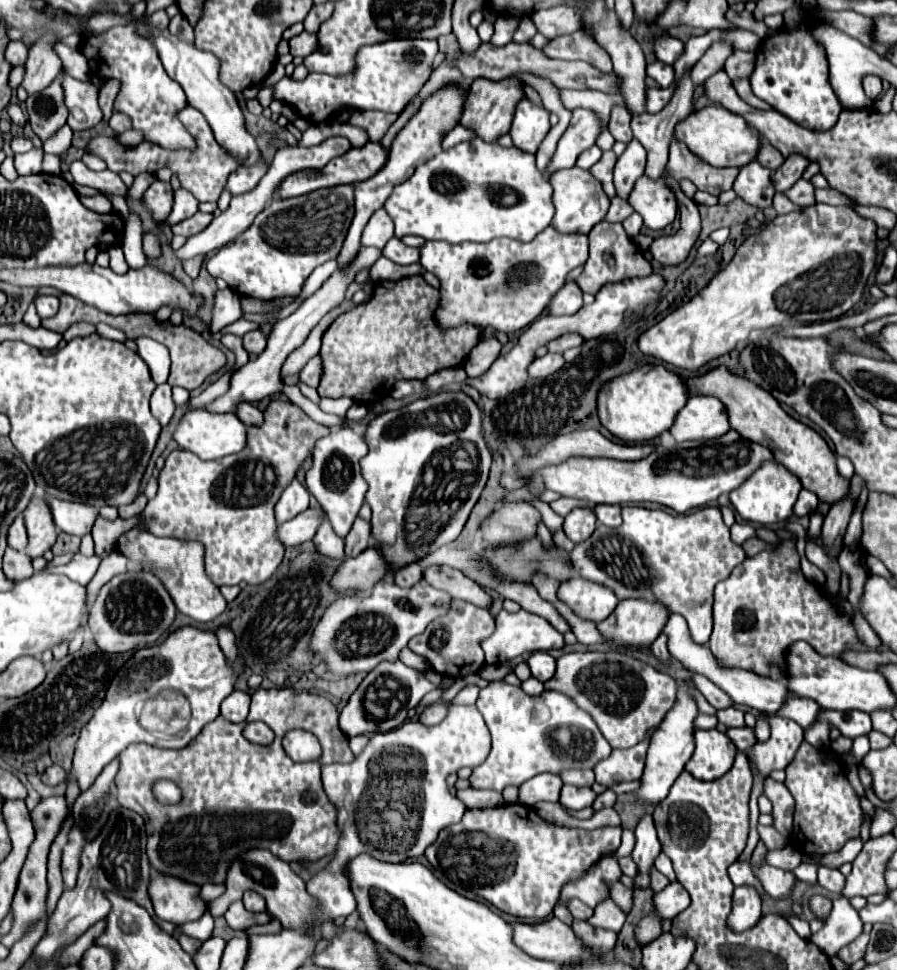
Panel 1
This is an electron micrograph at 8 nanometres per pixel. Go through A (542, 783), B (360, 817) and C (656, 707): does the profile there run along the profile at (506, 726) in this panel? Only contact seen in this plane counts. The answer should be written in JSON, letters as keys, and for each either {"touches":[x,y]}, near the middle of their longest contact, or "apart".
{"A":{"touches":[535,775]},"B":{"touches":[489,735]},"C":{"touches":[585,712]}}

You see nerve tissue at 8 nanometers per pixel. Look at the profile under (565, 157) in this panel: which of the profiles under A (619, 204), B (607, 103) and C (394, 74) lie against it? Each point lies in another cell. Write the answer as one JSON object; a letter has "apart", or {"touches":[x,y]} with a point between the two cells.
{"A":"apart","B":{"touches":[591,110]},"C":"apart"}

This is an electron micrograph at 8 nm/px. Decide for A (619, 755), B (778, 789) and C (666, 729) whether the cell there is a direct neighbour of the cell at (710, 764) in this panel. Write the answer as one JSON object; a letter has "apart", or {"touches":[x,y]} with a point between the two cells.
{"A":"apart","B":"apart","C":{"touches":[693,749]}}

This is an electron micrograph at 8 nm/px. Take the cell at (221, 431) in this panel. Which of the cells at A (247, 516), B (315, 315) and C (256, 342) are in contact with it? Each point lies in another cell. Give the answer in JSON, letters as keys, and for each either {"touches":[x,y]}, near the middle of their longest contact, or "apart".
{"A":{"touches":[218,458]},"B":{"touches":[217,412]},"C":"apart"}

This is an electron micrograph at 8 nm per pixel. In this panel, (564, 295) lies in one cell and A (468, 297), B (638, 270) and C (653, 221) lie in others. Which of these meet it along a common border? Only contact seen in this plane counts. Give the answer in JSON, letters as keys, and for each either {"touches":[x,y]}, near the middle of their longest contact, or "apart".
{"A":{"touches":[554,294]},"B":{"touches":[579,287]},"C":"apart"}

